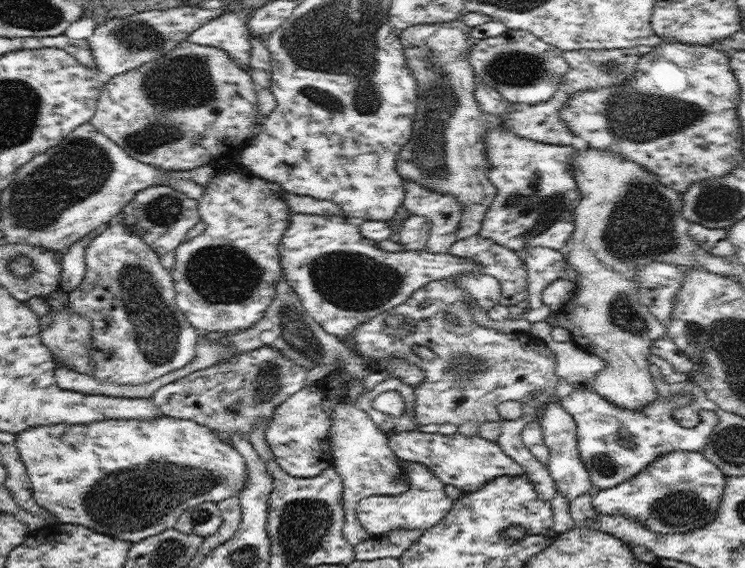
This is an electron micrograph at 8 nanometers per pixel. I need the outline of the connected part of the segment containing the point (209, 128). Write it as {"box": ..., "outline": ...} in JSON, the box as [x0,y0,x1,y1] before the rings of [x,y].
{"box":[89,40,261,171],"outline":[[[184,40],[181,43],[178,43],[176,48],[171,50],[168,54],[140,65],[138,68],[127,70],[122,74],[117,74],[107,83],[104,83],[94,116],[89,122],[96,127],[98,132],[105,134],[111,141],[114,141],[119,147],[122,147],[126,151],[126,154],[129,154],[132,158],[135,158],[140,162],[150,164],[164,171],[192,170],[192,168],[209,164],[212,161],[217,162],[225,159],[233,159],[235,152],[250,144],[250,140],[255,137],[255,134],[260,129],[260,124],[256,124],[256,122],[261,121],[256,117],[258,116],[257,89],[258,87],[254,84],[250,73],[243,68],[240,68],[240,66],[237,65],[237,62],[235,62],[225,50]]]}

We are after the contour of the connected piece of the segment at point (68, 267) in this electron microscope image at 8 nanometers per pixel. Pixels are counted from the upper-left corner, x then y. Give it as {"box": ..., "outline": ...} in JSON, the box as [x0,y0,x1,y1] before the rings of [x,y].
{"box":[59,227,104,293],"outline":[[[104,227],[100,229],[94,229],[88,236],[81,238],[77,243],[74,243],[69,249],[66,254],[63,254],[61,258],[62,261],[62,272],[61,272],[61,279],[59,282],[60,288],[64,289],[67,293],[73,291],[74,289],[78,288],[82,281],[84,280],[86,271],[87,271],[87,264],[85,261],[85,254],[87,246],[89,246],[90,242],[95,236],[98,236],[98,233],[102,231]]]}

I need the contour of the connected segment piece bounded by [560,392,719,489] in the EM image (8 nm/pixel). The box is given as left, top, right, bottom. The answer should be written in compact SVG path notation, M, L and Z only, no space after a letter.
M573 392L560 401L562 408L571 414L577 424L577 447L581 462L586 465L592 484L600 489L629 481L668 451L702 452L719 422L713 410L700 410L699 422L695 427L680 426L673 417L673 410L679 404L693 401L690 395L683 394L672 395L669 399L658 398L641 411L619 407L595 392Z

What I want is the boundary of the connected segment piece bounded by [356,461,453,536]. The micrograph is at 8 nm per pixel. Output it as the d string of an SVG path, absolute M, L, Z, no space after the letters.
M405 461L409 489L397 495L374 495L356 504L356 520L370 535L384 534L394 529L428 530L436 526L453 508L452 498L444 491L444 482L425 464Z

